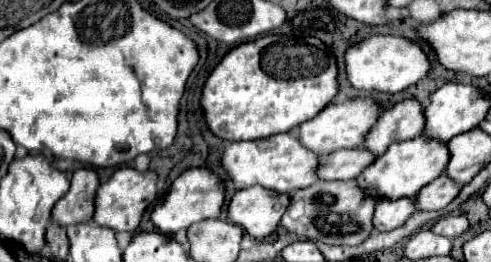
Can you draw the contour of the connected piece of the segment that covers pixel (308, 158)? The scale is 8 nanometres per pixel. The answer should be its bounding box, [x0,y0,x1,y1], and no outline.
[223,131,319,193]

